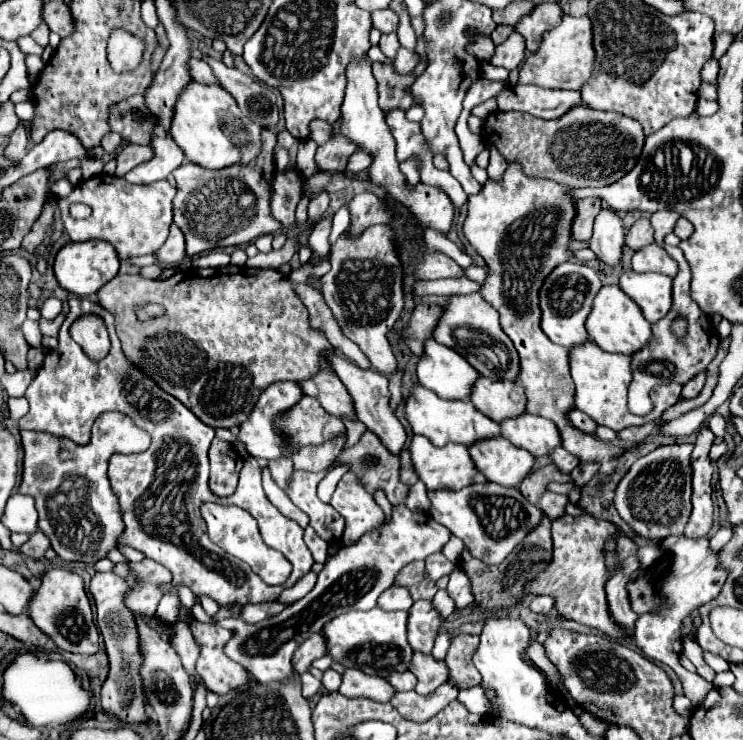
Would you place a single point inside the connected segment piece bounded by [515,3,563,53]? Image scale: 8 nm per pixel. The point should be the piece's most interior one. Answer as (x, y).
(543, 17)

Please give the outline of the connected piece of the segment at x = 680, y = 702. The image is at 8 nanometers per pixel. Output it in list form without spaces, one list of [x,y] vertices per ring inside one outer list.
[[[675,695],[673,707],[675,707],[675,711],[677,711],[679,715],[683,715],[683,717],[689,717],[689,715],[693,713],[693,705],[691,705],[691,701],[689,701],[685,695]]]

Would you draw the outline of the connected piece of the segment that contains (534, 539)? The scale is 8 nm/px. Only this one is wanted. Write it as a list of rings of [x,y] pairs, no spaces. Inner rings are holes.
[[[543,517],[543,523],[539,523],[539,527],[531,531],[531,535],[527,535],[527,539],[499,567],[487,567],[485,563],[479,563],[479,559],[467,555],[467,551],[463,551],[461,555],[461,567],[463,571],[467,571],[467,575],[471,575],[475,603],[487,611],[493,611],[513,607],[521,597],[525,597],[523,585],[533,577],[537,577],[537,573],[541,573],[549,565],[551,555],[553,555],[551,519]]]

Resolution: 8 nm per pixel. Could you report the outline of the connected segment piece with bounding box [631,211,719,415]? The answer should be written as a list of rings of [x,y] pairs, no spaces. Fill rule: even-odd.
[[[657,211],[657,213],[651,215],[651,225],[655,229],[655,243],[661,249],[665,249],[671,259],[677,261],[679,273],[673,279],[673,307],[671,307],[671,311],[667,313],[667,317],[663,317],[659,323],[653,325],[651,343],[647,343],[647,347],[643,347],[643,351],[637,351],[633,355],[633,361],[631,361],[631,369],[633,369],[631,389],[633,391],[641,389],[641,409],[639,409],[641,415],[647,415],[653,409],[653,401],[651,401],[649,395],[651,395],[651,391],[655,387],[671,383],[671,381],[677,381],[677,383],[685,385],[697,373],[707,369],[707,365],[711,363],[711,359],[715,357],[717,347],[719,347],[719,335],[717,335],[717,339],[713,339],[713,327],[711,327],[709,315],[703,313],[701,307],[691,299],[691,289],[689,289],[691,271],[689,271],[689,263],[685,261],[685,257],[683,257],[679,247],[665,245],[665,235],[669,235],[673,231],[677,219],[679,219],[677,211]],[[677,317],[683,317],[687,321],[687,333],[685,333],[683,339],[677,339],[673,335],[673,331],[671,331],[671,325],[673,325],[673,321]]]

